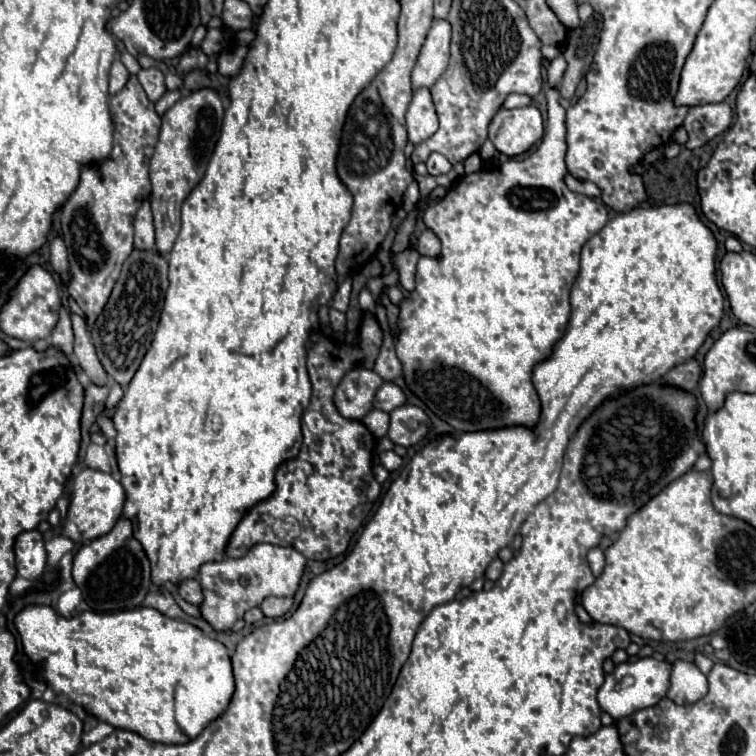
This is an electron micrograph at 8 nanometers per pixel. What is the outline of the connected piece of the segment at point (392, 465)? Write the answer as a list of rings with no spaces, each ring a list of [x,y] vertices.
[[[388,450],[388,452],[382,452],[380,454],[380,462],[382,462],[382,466],[386,468],[386,470],[396,470],[400,464],[402,464],[402,458],[394,452],[394,450]]]

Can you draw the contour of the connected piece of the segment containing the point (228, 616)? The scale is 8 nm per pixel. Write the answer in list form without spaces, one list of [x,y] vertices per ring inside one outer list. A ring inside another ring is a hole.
[[[254,544],[242,558],[224,558],[200,568],[204,600],[198,606],[202,618],[216,630],[226,632],[246,610],[258,606],[266,596],[294,596],[306,566],[306,558],[292,546]]]

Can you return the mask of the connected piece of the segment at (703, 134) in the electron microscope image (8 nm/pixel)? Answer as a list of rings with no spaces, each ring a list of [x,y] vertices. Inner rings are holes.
[[[726,102],[720,104],[704,104],[694,106],[688,110],[688,116],[684,118],[684,130],[688,132],[686,148],[694,150],[712,140],[714,136],[722,134],[732,122],[732,108]],[[694,122],[700,126],[700,130],[694,130]]]

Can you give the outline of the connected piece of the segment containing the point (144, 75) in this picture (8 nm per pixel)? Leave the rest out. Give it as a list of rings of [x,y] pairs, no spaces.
[[[152,66],[148,70],[140,70],[138,72],[138,80],[144,88],[144,92],[148,94],[150,102],[158,102],[164,92],[166,92],[166,86],[164,86],[164,74],[160,72],[158,66]]]

